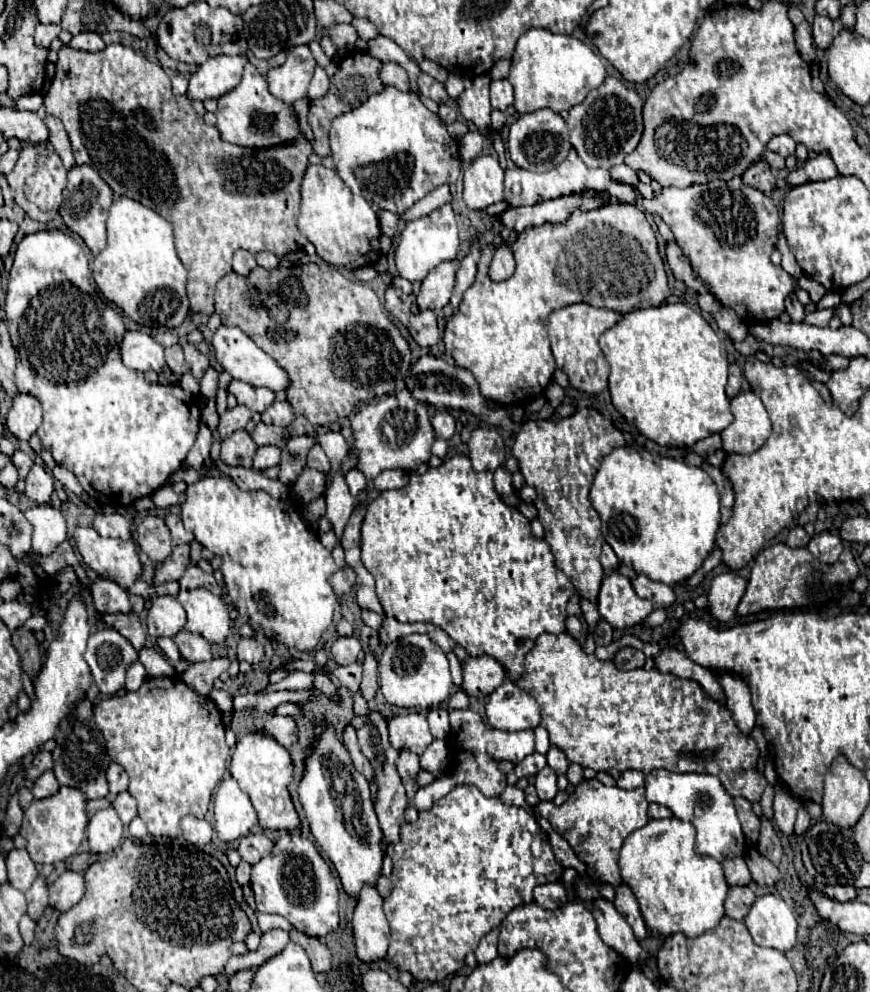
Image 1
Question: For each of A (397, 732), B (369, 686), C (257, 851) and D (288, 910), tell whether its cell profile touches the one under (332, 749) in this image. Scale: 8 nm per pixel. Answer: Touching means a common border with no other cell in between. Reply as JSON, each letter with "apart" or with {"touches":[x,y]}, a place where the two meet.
{"A":"apart","B":"apart","C":"apart","D":{"touches":[317,847]}}

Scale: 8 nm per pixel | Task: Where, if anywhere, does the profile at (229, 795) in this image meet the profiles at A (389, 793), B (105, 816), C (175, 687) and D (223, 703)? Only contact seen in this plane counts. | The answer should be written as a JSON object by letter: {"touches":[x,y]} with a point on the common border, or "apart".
{"A":"apart","B":"apart","C":{"touches":[216,789]},"D":"apart"}

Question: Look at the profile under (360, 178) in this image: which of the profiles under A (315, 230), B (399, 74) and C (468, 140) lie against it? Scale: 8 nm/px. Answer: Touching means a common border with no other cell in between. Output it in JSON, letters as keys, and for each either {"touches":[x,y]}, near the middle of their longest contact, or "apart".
{"A":{"touches":[348,186]},"B":{"touches":[398,88]},"C":{"touches":[458,152]}}

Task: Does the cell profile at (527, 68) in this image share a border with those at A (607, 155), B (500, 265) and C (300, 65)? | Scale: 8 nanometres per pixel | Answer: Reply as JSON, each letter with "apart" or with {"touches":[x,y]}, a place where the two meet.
{"A":{"touches":[587,94]},"B":"apart","C":"apart"}

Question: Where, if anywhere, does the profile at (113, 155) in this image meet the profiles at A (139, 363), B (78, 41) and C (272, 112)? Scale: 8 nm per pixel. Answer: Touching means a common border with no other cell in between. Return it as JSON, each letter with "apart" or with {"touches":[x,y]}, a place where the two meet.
{"A":"apart","B":{"touches":[86,50]},"C":{"touches":[250,146]}}

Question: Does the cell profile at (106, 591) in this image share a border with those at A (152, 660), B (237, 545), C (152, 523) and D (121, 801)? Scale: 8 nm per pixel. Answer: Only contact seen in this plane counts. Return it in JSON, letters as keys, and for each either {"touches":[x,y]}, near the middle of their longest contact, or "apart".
{"A":"apart","B":"apart","C":"apart","D":"apart"}

